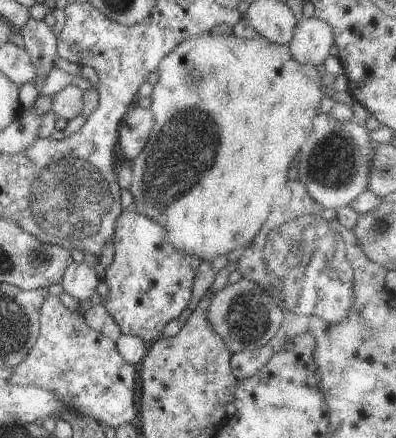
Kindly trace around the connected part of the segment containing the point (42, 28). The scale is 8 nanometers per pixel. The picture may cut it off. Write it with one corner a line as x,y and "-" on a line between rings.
33,18
27,20
19,32
25,41
24,49
31,56
33,64
37,66
37,78
34,85
40,90
57,59
57,37
44,21

